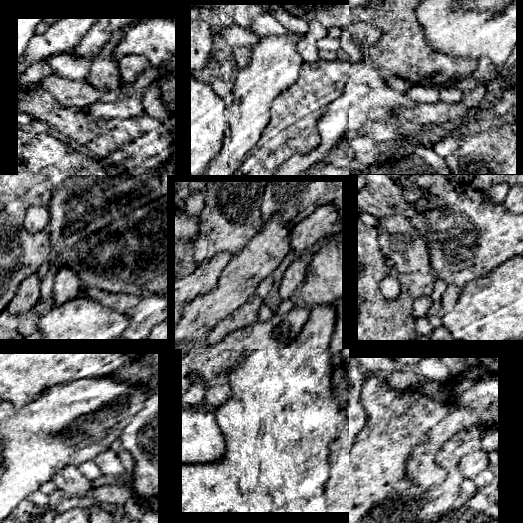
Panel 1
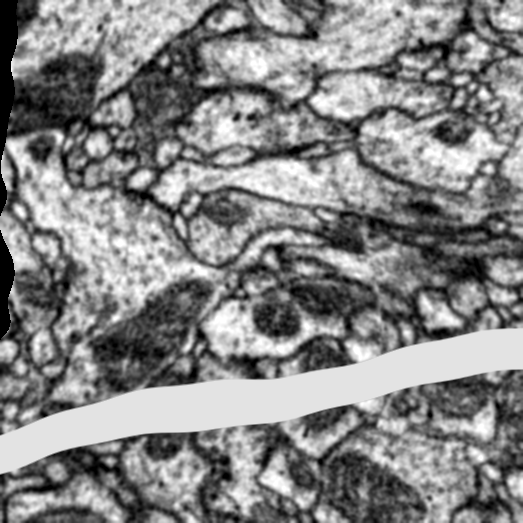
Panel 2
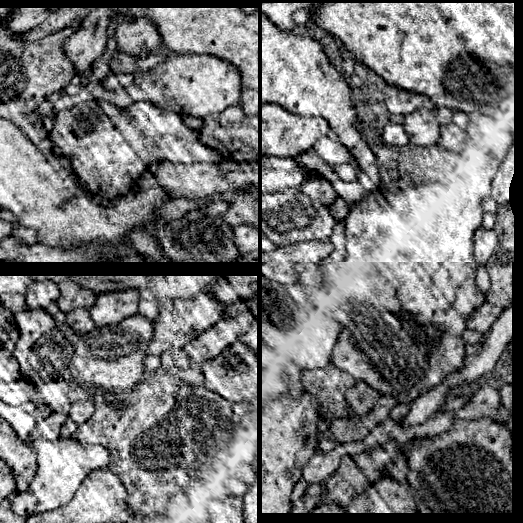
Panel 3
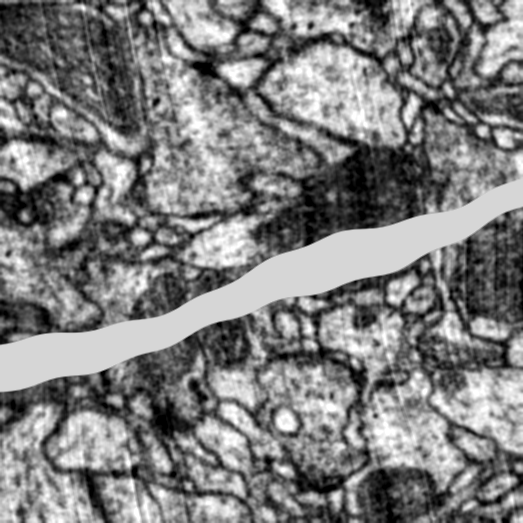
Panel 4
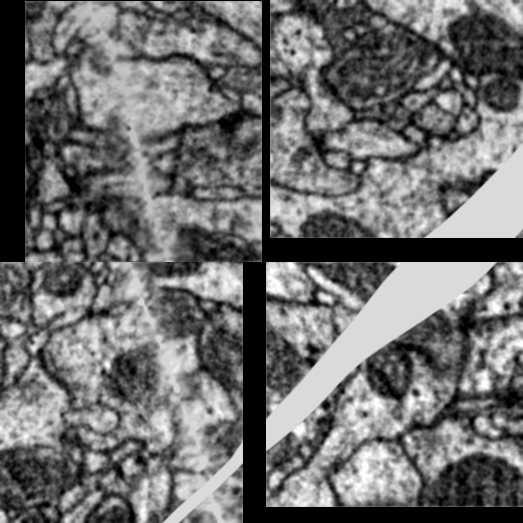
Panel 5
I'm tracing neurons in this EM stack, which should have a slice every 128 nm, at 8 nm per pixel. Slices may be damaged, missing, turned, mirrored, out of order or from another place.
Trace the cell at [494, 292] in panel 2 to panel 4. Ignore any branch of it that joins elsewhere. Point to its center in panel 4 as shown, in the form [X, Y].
[398, 288]

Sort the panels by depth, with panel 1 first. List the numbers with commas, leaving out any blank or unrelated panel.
1, 4, 5, 2, 3

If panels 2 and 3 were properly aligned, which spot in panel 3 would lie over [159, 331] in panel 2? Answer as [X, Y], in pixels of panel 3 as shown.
[368, 322]

